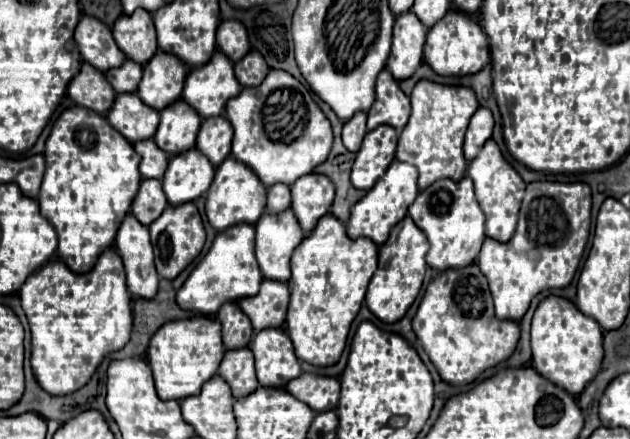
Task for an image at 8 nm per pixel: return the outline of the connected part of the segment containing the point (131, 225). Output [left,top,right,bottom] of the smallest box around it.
[115,214,159,300]

